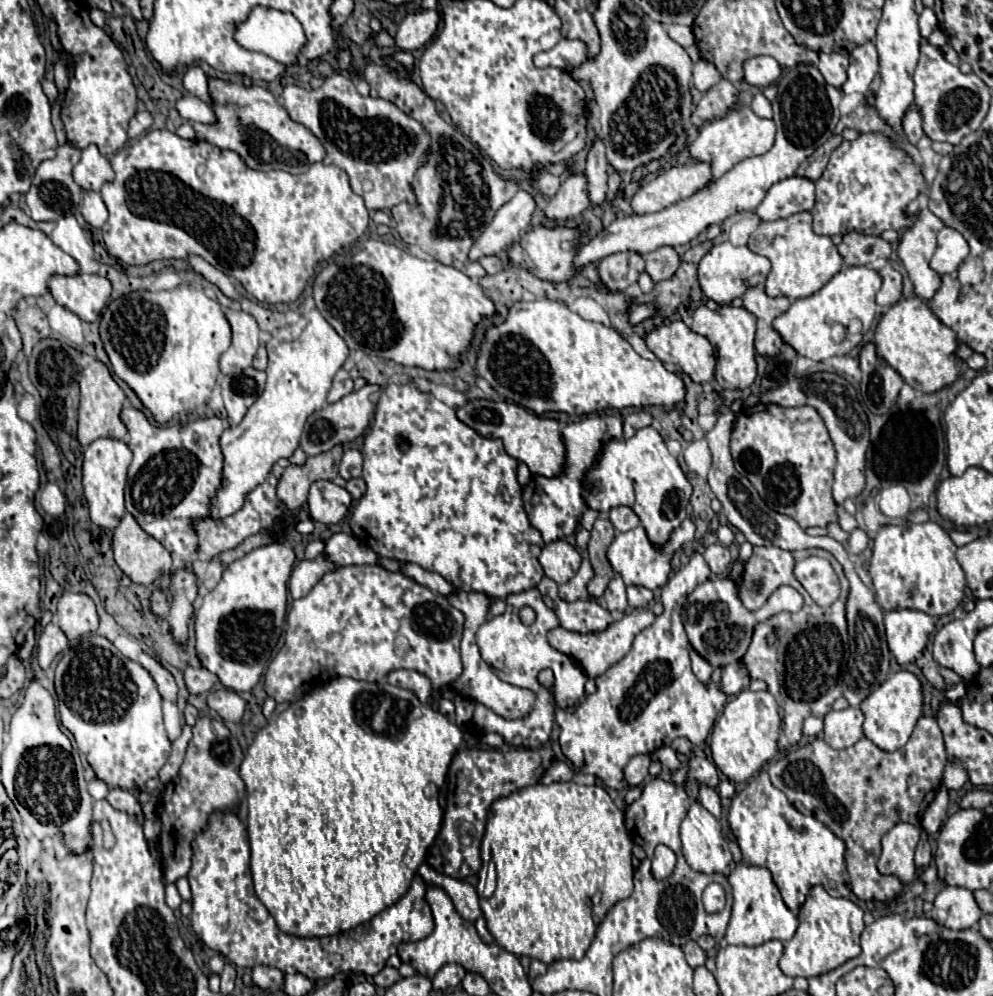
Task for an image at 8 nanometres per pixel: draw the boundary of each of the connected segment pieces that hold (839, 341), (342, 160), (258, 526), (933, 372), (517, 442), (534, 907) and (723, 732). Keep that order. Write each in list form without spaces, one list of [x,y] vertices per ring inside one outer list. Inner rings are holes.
[[[844,267],[838,271],[820,291],[810,297],[796,299],[792,307],[774,319],[774,329],[780,337],[790,343],[800,355],[812,361],[824,361],[834,355],[852,353],[864,339],[864,333],[872,327],[876,315],[876,293],[882,287],[882,277],[870,267]],[[858,319],[862,333],[848,333],[848,325]]]
[[[318,61],[318,71],[324,77],[324,83],[320,89],[300,89],[296,85],[286,85],[284,87],[284,105],[288,115],[304,125],[312,135],[320,139],[320,143],[326,149],[324,165],[336,165],[342,171],[348,173],[350,177],[350,187],[356,195],[364,197],[364,203],[368,209],[390,209],[396,203],[408,201],[412,203],[412,177],[414,171],[424,163],[424,151],[428,149],[428,135],[424,133],[422,125],[408,117],[404,111],[400,111],[394,103],[384,101],[384,99],[372,99],[372,97],[362,97],[354,81],[340,75],[328,61]]]
[[[132,405],[122,409],[120,417],[128,427],[128,445],[134,459],[128,469],[128,501],[126,509],[134,515],[138,525],[158,539],[170,553],[176,553],[186,565],[196,561],[210,561],[212,557],[238,547],[246,537],[262,529],[272,531],[284,519],[286,505],[276,495],[278,477],[274,471],[268,479],[246,495],[244,507],[230,517],[214,519],[210,515],[212,499],[222,483],[224,455],[220,449],[220,435],[230,427],[224,417],[196,419],[186,425],[156,427],[140,409]]]
[[[920,297],[900,299],[882,315],[874,331],[874,345],[878,357],[894,367],[902,375],[902,379],[916,391],[934,393],[954,383],[962,375],[960,363],[954,359],[958,345],[956,333],[940,323],[928,303],[924,303]]]
[[[474,399],[468,405],[458,409],[460,419],[470,427],[476,427],[484,437],[500,437],[504,441],[504,449],[516,461],[528,465],[532,475],[542,477],[558,477],[566,465],[566,445],[560,433],[560,423],[550,417],[538,417],[536,413],[512,405],[512,403],[496,403],[486,399]]]
[[[574,781],[550,783],[550,785],[536,783],[536,785],[528,785],[528,787],[518,789],[518,791],[510,793],[508,797],[496,799],[490,807],[490,815],[488,815],[488,821],[486,821],[486,833],[484,833],[480,851],[482,851],[482,863],[486,865],[488,855],[492,855],[496,859],[496,869],[498,869],[498,889],[494,891],[494,895],[490,899],[490,905],[494,909],[494,917],[486,917],[488,919],[488,929],[494,935],[496,943],[500,947],[504,947],[504,951],[512,951],[518,957],[526,955],[526,957],[532,957],[532,959],[540,959],[544,963],[552,963],[556,959],[582,959],[586,949],[590,947],[590,943],[594,939],[594,933],[596,933],[596,927],[604,919],[606,911],[616,901],[626,899],[632,893],[632,887],[634,887],[634,883],[632,883],[632,875],[634,875],[634,869],[632,869],[632,841],[630,841],[626,825],[624,825],[624,813],[614,805],[610,795],[600,785],[578,785]],[[598,889],[602,891],[602,899],[600,899],[598,909],[596,909],[590,899]]]
[[[744,689],[738,695],[730,697],[722,715],[714,723],[710,747],[716,767],[732,781],[748,781],[760,767],[778,753],[778,735],[780,735],[780,713],[778,703],[770,691],[750,691]]]

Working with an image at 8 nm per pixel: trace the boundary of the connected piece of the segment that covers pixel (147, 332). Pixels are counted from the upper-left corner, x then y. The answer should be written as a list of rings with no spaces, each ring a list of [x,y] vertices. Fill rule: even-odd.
[[[178,285],[178,287],[170,289],[170,291],[134,291],[134,293],[128,293],[128,295],[120,297],[120,299],[110,301],[110,305],[108,305],[108,307],[104,309],[104,313],[102,313],[100,337],[102,337],[102,341],[104,341],[104,349],[106,349],[108,357],[110,357],[110,363],[112,363],[114,373],[136,391],[136,395],[138,395],[140,401],[150,409],[150,413],[154,415],[154,419],[164,425],[164,423],[172,421],[174,415],[178,415],[178,413],[182,413],[182,411],[192,413],[192,411],[196,411],[198,407],[202,407],[202,405],[208,403],[210,393],[212,393],[212,387],[216,385],[216,377],[218,377],[218,373],[220,373],[220,369],[218,369],[218,359],[220,359],[220,355],[230,347],[232,333],[230,333],[230,323],[228,323],[224,311],[222,311],[222,307],[220,307],[220,303],[218,303],[216,299],[206,297],[204,291],[198,289],[198,287]]]

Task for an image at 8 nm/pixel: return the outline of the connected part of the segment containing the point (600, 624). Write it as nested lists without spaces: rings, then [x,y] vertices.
[[[544,577],[538,585],[544,603],[556,613],[560,625],[568,631],[576,633],[592,633],[592,631],[604,631],[614,619],[608,609],[602,609],[594,599],[580,599],[574,603],[568,603],[560,599],[558,595],[558,585]]]

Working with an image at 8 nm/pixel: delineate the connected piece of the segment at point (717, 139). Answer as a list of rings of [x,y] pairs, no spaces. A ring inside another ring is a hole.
[[[734,107],[722,119],[710,121],[700,129],[698,137],[690,145],[690,155],[694,159],[712,163],[712,175],[716,179],[726,171],[730,171],[742,159],[766,153],[774,143],[774,135],[776,135],[776,125],[772,119],[758,117],[750,107]]]

